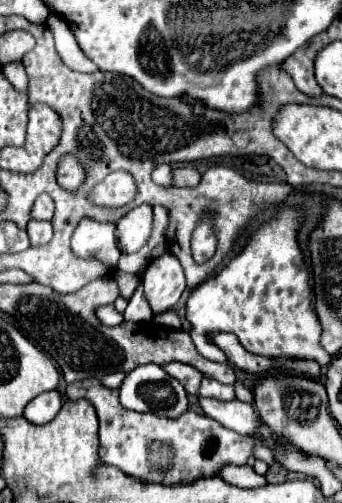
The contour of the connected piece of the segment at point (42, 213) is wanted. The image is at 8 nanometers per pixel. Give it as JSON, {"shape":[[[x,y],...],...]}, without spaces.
{"shape":[[[40,195],[32,207],[32,217],[34,219],[46,219],[50,221],[54,215],[54,201],[48,195]]]}

